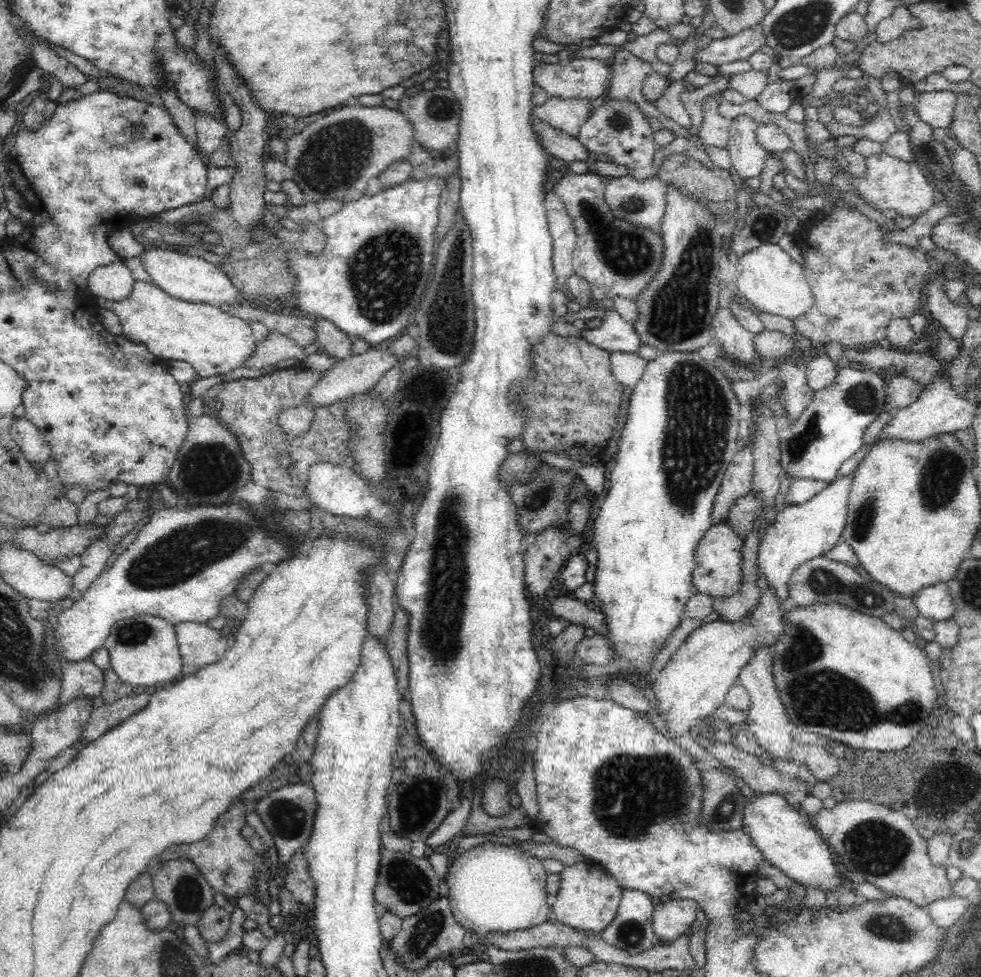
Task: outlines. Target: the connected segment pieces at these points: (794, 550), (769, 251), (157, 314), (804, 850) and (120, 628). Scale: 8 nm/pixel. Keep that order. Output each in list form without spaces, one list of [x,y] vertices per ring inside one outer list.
[[[858,467],[853,473],[836,478],[807,501],[788,505],[766,530],[766,536],[759,547],[757,564],[768,580],[769,588],[776,591],[780,602],[789,601],[788,581],[791,574],[807,560],[824,557],[842,539],[847,523],[849,492],[856,472]]]
[[[761,244],[758,248],[753,248],[739,258],[736,268],[734,283],[740,295],[760,313],[794,320],[813,307],[812,289],[802,264],[794,261],[778,245]]]
[[[135,281],[132,292],[123,301],[107,306],[119,318],[122,326],[122,337],[128,341],[144,345],[148,353],[165,362],[182,360],[191,364],[197,378],[220,377],[230,374],[235,368],[246,366],[247,360],[255,353],[257,341],[252,329],[241,318],[232,316],[218,306],[203,305],[200,303],[186,303],[168,297],[162,289],[151,282]]]
[[[776,793],[767,795],[754,795],[753,799],[745,804],[742,828],[752,838],[756,848],[760,849],[763,858],[778,868],[788,878],[800,883],[805,889],[818,889],[824,893],[832,893],[836,887],[844,888],[843,876],[839,867],[835,865],[833,853],[822,839],[817,830],[814,830],[812,819],[801,810],[796,811],[786,799]]]
[[[139,616],[118,621],[112,626],[103,648],[110,657],[110,668],[116,677],[132,688],[146,688],[156,682],[181,677],[180,651],[176,645],[174,625],[164,619],[152,616]]]

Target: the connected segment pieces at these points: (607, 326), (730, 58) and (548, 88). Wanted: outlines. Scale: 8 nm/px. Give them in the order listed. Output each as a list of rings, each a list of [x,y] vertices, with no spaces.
[[[606,310],[602,326],[585,330],[583,338],[590,344],[610,352],[637,353],[643,346],[634,326],[626,323],[616,310]]]
[[[761,23],[743,30],[732,38],[713,39],[706,48],[694,52],[695,64],[712,64],[716,67],[742,59],[746,61],[765,44]]]
[[[561,55],[553,58],[549,64],[540,64],[534,72],[535,86],[545,90],[545,96],[562,99],[584,99],[590,106],[595,106],[609,90],[611,70],[604,61],[591,60],[588,58],[568,59]]]

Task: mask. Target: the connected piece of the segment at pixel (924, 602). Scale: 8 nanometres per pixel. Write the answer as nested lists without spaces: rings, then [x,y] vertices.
[[[938,583],[915,594],[913,603],[919,615],[932,621],[948,620],[953,618],[955,611],[953,598],[946,583]]]

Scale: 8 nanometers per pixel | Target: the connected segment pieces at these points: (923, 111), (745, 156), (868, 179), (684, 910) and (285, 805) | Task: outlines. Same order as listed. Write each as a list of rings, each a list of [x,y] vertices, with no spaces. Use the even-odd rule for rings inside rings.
[[[948,90],[931,91],[916,95],[913,102],[914,111],[920,121],[930,128],[948,128],[952,120],[956,97]]]
[[[738,114],[730,126],[727,150],[733,168],[742,179],[759,177],[764,168],[767,150],[757,141],[756,129],[760,123],[747,114]]]
[[[883,152],[866,158],[867,176],[853,178],[852,184],[864,201],[874,205],[877,210],[896,210],[902,216],[919,216],[935,204],[934,187],[928,182],[926,174],[917,162],[899,161]]]
[[[692,900],[659,903],[653,911],[653,929],[657,939],[674,940],[684,936],[699,911],[699,905]]]
[[[297,783],[295,785],[285,785],[282,788],[274,788],[272,792],[255,802],[255,813],[264,823],[268,834],[272,837],[272,844],[276,847],[278,860],[288,864],[290,857],[298,850],[302,850],[303,845],[310,832],[312,832],[312,818],[316,810],[316,797],[311,783]]]

